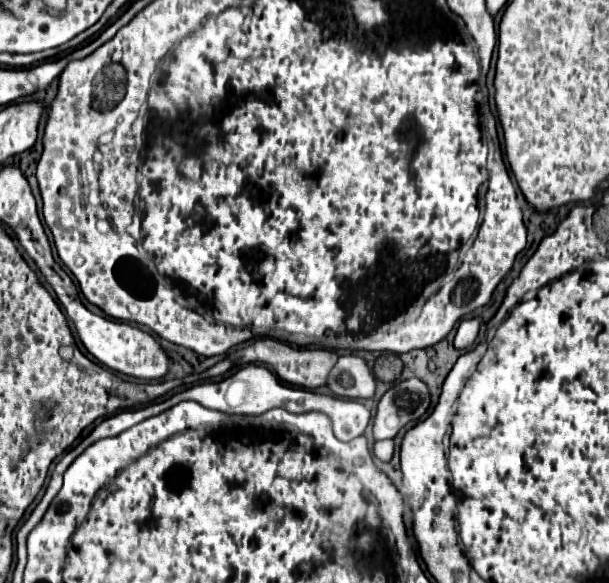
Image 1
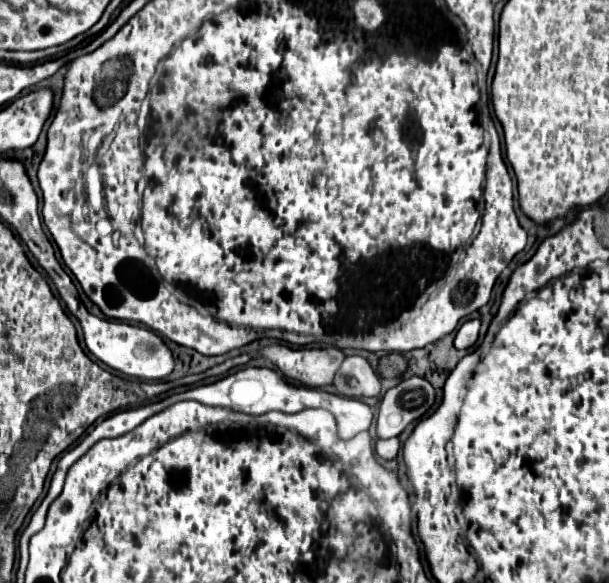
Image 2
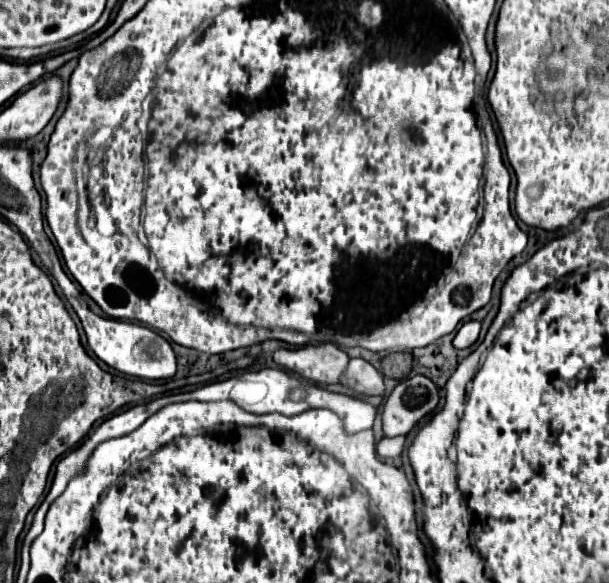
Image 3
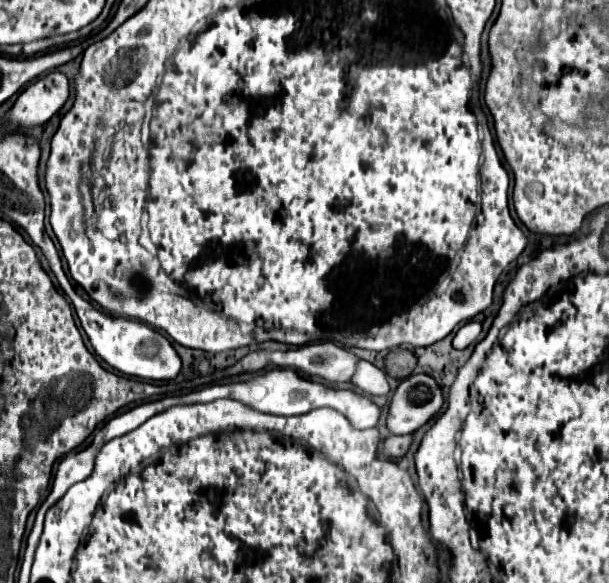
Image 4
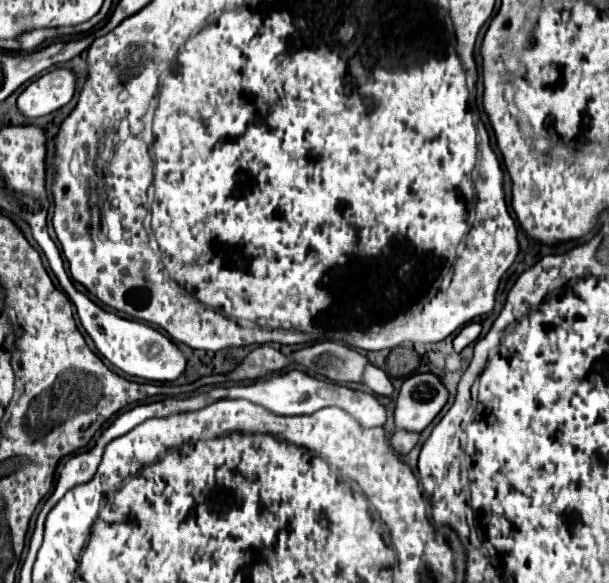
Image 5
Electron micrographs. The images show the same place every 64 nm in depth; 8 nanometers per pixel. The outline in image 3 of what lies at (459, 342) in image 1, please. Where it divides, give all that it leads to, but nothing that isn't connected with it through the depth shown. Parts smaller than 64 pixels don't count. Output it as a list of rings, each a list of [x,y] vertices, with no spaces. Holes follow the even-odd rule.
[[[478,320],[464,322],[454,338],[454,346],[456,348],[468,348],[478,340],[478,334],[480,334],[480,322]]]

